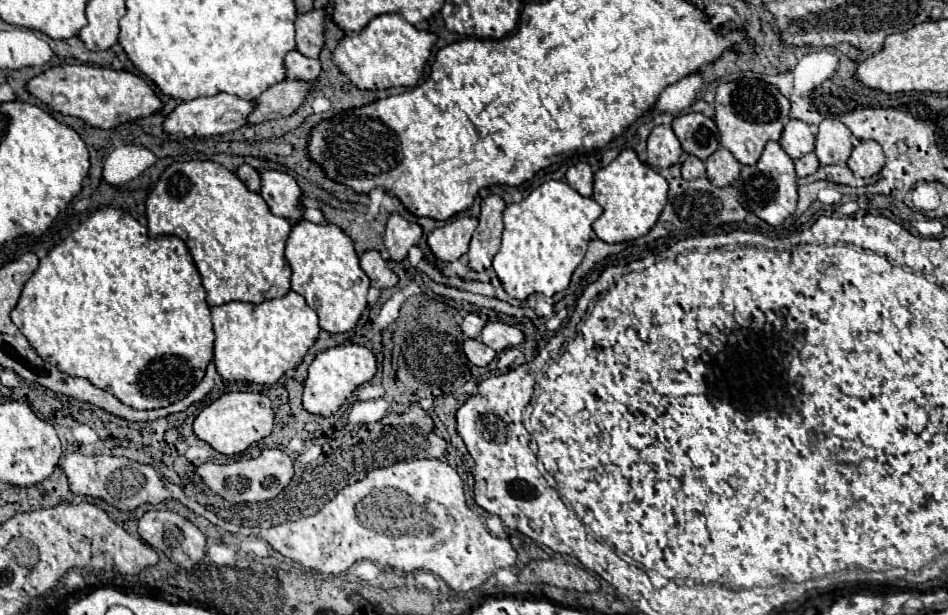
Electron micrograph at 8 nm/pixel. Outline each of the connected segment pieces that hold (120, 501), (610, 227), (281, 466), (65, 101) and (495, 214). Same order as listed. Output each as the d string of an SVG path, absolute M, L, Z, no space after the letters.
M69 454L63 460L63 470L67 474L69 480L69 490L73 494L79 496L93 496L99 498L111 506L115 506L121 512L127 510L135 510L141 504L159 504L165 502L169 498L179 500L181 504L185 504L189 510L193 510L195 514L211 520L211 524L221 528L221 518L217 518L213 512L205 510L199 502L187 498L183 494L183 490L179 486L175 486L173 482L165 480L153 466L147 464L139 464L133 462L129 458L117 458L117 456L83 456L83 454Z
M623 150L609 166L601 168L595 172L595 180L593 180L593 196L591 196L601 208L603 214L599 220L593 222L593 232L599 240L607 242L607 244L617 244L617 242L629 242L629 240L637 240L641 236L645 236L657 222L659 212L663 210L663 204L667 202L667 180L663 176L659 176L655 170L651 170L647 164L643 164L637 154L633 150Z
M265 448L257 458L241 458L231 464L213 464L205 462L195 468L195 474L201 476L207 488L211 488L215 494L225 498L231 504L241 504L241 502L263 502L275 498L293 478L293 464L291 458L277 450L277 448Z
M59 64L51 66L45 72L33 76L27 82L27 92L37 100L47 104L51 110L81 118L87 126L93 128L115 128L135 118L151 116L161 108L161 100L149 88L149 84L127 70L111 70L103 66L89 64Z
M487 196L481 202L479 226L473 232L471 246L469 246L469 268L475 272L487 270L491 266L491 256L499 250L499 240L503 232L503 208L505 202L501 196Z

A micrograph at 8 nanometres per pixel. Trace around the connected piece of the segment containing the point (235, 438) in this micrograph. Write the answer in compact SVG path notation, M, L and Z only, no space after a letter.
M231 392L231 394L223 394L219 400L209 404L195 418L193 434L199 440L207 442L219 454L233 456L245 452L251 444L269 436L273 430L273 418L275 414L271 408L271 400L267 396L253 394L253 392Z

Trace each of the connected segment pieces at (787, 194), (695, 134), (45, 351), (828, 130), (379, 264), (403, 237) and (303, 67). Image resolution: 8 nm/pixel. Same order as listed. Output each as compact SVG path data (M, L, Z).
M769 142L755 166L743 166L739 180L735 182L741 192L743 206L771 226L781 224L795 212L797 206L797 176L793 160L785 154L779 142Z
M699 112L675 116L673 132L681 142L681 148L703 162L719 148L719 132L715 122Z
M105 208L101 212L95 212L89 220L85 220L79 226L79 230L75 230L65 242L55 246L43 260L39 260L39 268L27 280L27 284L21 292L21 298L11 312L11 320L43 360L51 362L67 376L87 378L93 386L111 392L119 402L123 402L125 406L131 406L135 410L153 410L153 408L163 408L173 402L179 402L203 380L205 368L213 358L215 332L213 332L213 324L211 324L209 306L205 302L205 288L201 284L201 276L193 264L193 258L191 258L185 242L177 236L159 236L159 238L151 240L145 226L141 226L129 212L117 210L117 208Z
M823 120L815 136L815 154L821 166L845 162L851 154L851 132L839 120Z
M367 250L361 256L361 270L369 276L371 286L375 288L391 288L397 284L397 274L387 268L387 262L381 258L377 250Z
M393 214L387 222L383 242L385 242L385 248L391 256L391 260L401 262L403 258L407 258L409 248L415 246L419 238L421 238L421 226L419 224L411 224L405 218L401 218L399 214Z
M291 50L285 56L285 74L287 80L301 80L301 82L315 82L321 74L321 64L319 60L305 58L303 54Z

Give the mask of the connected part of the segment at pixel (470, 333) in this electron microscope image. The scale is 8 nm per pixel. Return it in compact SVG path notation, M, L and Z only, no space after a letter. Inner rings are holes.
M467 314L461 322L461 330L463 330L463 336L465 338L473 338L473 340L479 340L481 338L481 330L483 330L485 322L477 316L477 314Z

